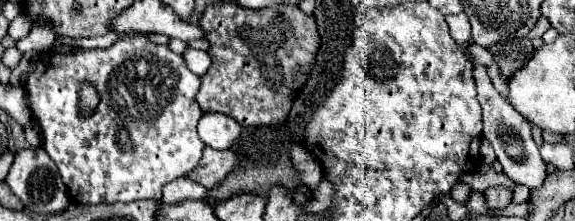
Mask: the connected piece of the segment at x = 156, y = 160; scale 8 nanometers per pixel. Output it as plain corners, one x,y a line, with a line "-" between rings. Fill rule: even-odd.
132,35
132,37
124,37
120,41
116,41
112,47
108,49
78,49
78,51
70,51
70,53
58,53
58,51
48,51
44,53
36,63
34,63
34,71
28,75
24,89
28,91
28,101
30,101
30,109
32,109
32,119
36,121
36,125
42,131
42,143
46,153
50,155
50,159
58,165
60,175
64,179
64,185
68,187
70,195
74,201
78,203
88,203
88,205
98,205
98,203
130,203
130,201
140,201
140,199
162,199
162,187
178,177
188,175
190,171
196,169
196,165
200,163
202,151
204,151
204,143
198,137
196,125
202,117
200,105
196,103
196,93
200,87
200,79
186,67
184,59
176,53
172,53
168,49
168,45
156,45
152,43
148,37
144,35
-
82,85
94,85
98,89
98,109
90,115
90,117
82,117
78,113
78,93
82,89

